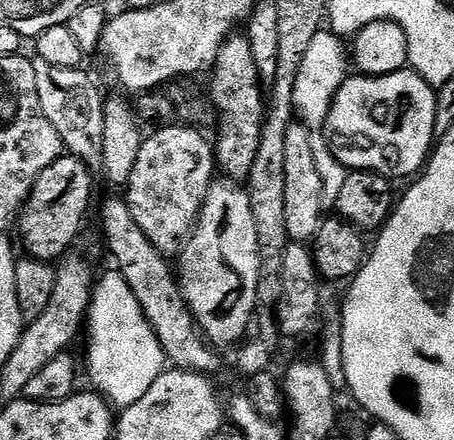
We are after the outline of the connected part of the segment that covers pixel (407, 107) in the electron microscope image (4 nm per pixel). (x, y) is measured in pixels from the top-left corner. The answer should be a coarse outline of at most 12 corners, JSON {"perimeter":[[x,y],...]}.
{"perimeter":[[410,68],[349,76],[326,145],[348,171],[422,171],[436,87]]}

